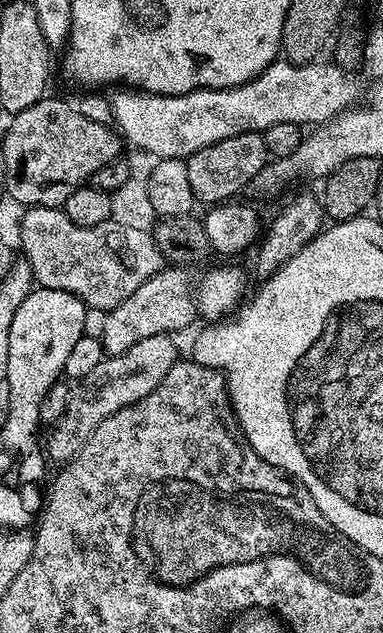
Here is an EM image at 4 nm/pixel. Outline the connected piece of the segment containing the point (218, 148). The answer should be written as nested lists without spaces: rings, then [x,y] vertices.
[[[260,132],[230,136],[226,140],[218,140],[218,144],[210,144],[198,152],[191,154],[186,160],[190,172],[190,188],[198,200],[232,200],[239,190],[247,191],[251,187],[254,176],[262,172],[262,168],[270,161],[270,155],[264,135]]]

